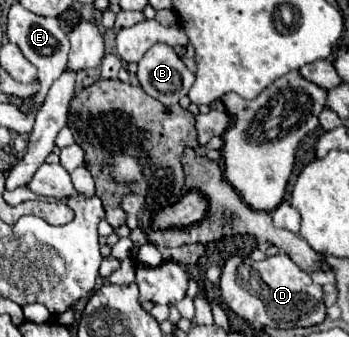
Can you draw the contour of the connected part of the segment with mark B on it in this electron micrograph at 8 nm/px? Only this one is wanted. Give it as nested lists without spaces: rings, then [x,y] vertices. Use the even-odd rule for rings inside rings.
[[[155,43],[143,55],[139,61],[137,77],[143,91],[163,105],[179,103],[179,99],[189,93],[195,81],[195,75],[167,43]]]

